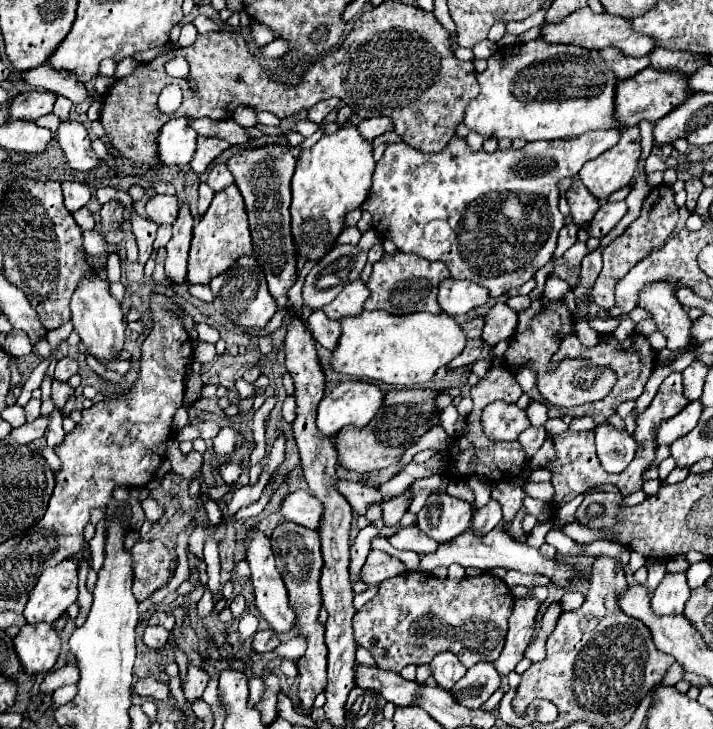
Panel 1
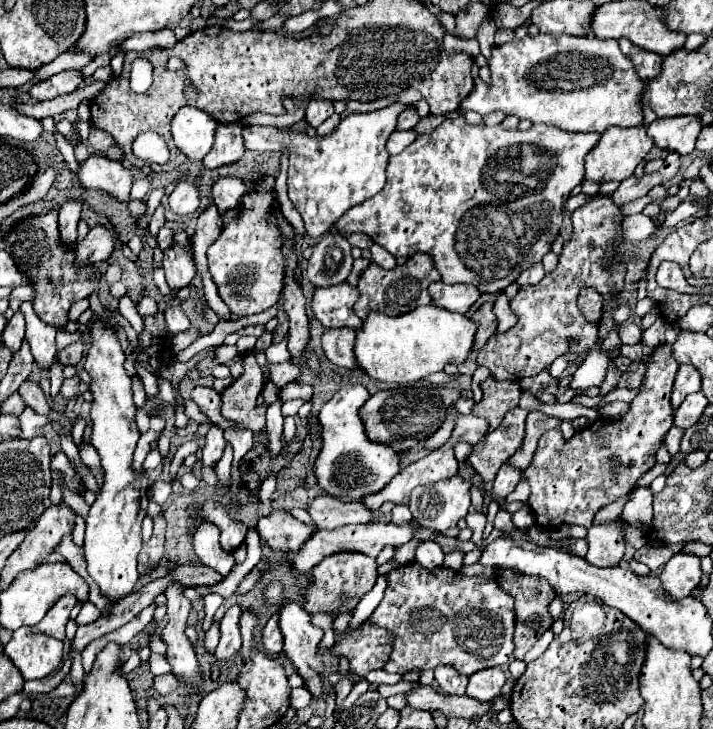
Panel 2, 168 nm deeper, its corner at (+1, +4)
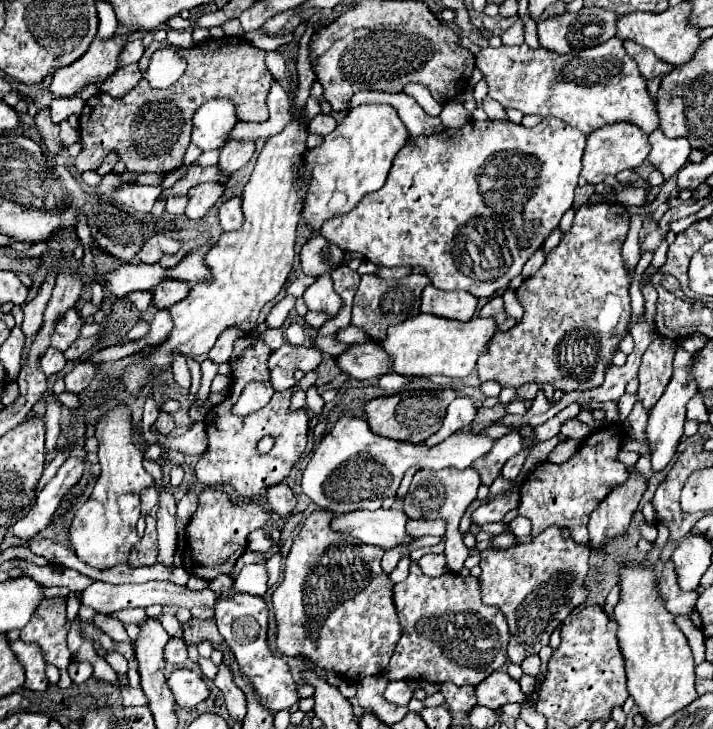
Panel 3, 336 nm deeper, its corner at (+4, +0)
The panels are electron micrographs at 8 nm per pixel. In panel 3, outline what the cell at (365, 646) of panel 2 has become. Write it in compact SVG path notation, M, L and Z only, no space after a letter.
M313 512L305 520L295 544L289 550L285 578L273 592L273 610L277 622L275 646L281 656L307 656L323 670L337 672L349 682L361 682L367 676L383 672L393 656L397 640L401 638L401 626L391 600L393 582L379 564L383 548L359 544L359 540L351 540L351 536L343 536L343 532L333 532L329 528L331 518L331 512Z

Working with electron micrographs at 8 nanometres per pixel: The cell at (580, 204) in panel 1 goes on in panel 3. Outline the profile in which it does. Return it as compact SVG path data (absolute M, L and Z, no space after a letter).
M583 204L575 212L571 230L561 238L559 246L551 250L541 270L527 278L517 290L517 300L525 310L523 320L505 334L495 334L487 344L487 352L481 354L477 362L481 382L495 380L503 388L519 388L525 382L547 382L553 388L561 388L565 392L601 386L605 368L613 358L611 350L625 336L625 328L631 318L629 274L621 258L621 246L625 242L627 230L629 212L623 204Z

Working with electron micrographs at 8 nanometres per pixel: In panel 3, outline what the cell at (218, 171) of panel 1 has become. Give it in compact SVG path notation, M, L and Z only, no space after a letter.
M233 196L219 206L219 222L221 222L223 230L241 228L243 212L241 212L241 198L239 196Z

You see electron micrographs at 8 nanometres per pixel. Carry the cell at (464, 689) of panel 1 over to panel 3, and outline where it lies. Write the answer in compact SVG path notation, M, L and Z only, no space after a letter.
M493 672L483 682L479 682L475 686L475 696L477 696L477 704L487 708L499 708L509 702L521 704L525 700L525 694L521 692L519 682L515 682L505 672Z

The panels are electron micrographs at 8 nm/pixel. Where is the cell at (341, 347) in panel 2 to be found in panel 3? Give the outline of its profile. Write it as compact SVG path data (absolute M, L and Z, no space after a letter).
M373 340L349 346L335 358L335 364L341 372L357 380L389 374L389 356Z

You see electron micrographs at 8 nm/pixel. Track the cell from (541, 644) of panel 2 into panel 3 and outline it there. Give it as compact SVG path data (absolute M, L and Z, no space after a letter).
M537 654L529 656L527 660L523 660L521 668L523 668L525 674L529 674L529 676L537 676L539 670L541 670L541 660L539 660L539 656L537 656Z

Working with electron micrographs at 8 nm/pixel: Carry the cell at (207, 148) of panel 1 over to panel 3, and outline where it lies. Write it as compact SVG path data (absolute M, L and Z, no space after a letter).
M237 140L227 142L219 156L219 170L223 174L237 172L251 160L253 152L255 152L255 142L237 142Z

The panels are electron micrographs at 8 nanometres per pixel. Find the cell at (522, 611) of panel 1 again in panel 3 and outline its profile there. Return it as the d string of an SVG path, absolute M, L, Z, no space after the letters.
M547 528L529 544L515 544L509 550L487 548L487 550L481 550L479 554L481 554L479 566L483 570L479 576L483 602L499 606L501 612L505 614L509 632L511 632L507 656L513 664L521 664L527 656L537 654L545 644L549 644L551 632L569 616L569 612L575 606L585 602L587 590L583 588L583 580L589 574L589 546L577 544L571 538L569 540L561 538L559 528Z

